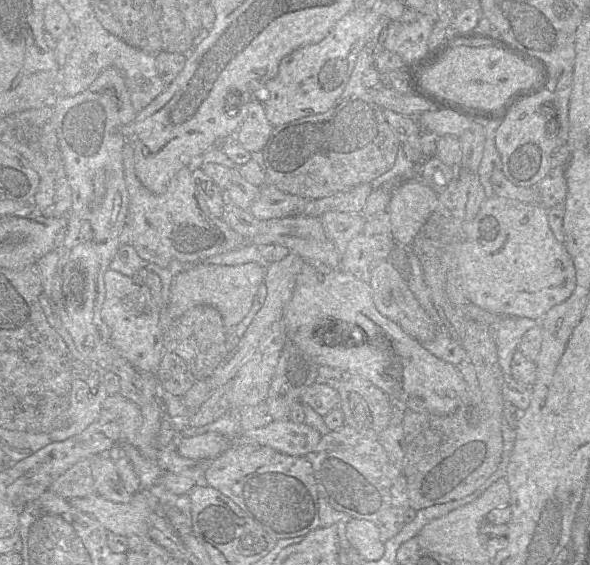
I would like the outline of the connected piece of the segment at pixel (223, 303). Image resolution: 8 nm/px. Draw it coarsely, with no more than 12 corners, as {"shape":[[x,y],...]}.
{"shape":[[195,264],[173,278],[167,313],[220,312],[228,331],[249,312],[265,270]]}

